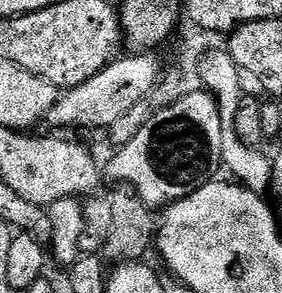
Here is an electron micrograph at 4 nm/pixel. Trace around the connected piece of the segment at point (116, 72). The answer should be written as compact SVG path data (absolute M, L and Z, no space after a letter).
M137 51L129 56L133 57L118 56L109 62L106 69L87 79L87 83L62 92L55 107L51 107L48 124L53 124L57 131L65 131L61 129L69 129L72 125L78 125L81 129L105 131L115 123L115 119L120 119L126 111L131 111L131 107L135 107L135 103L139 103L139 99L143 99L143 95L147 95L151 87L155 87L163 72L163 65L149 51Z

